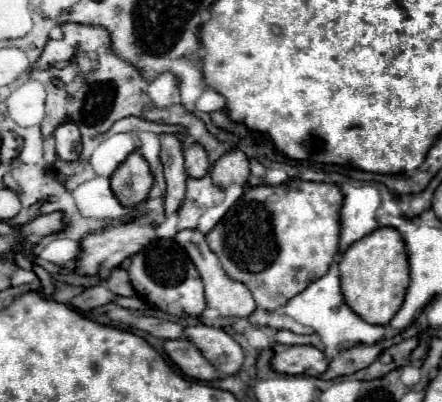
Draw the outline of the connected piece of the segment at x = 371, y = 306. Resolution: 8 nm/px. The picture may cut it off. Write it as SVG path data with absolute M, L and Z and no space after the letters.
M382 226L354 242L340 262L340 282L346 304L360 318L370 324L388 324L400 310L410 284L408 254L400 232L392 226Z

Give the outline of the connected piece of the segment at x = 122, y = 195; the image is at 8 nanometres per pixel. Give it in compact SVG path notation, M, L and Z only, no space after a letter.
M132 152L110 176L110 186L124 206L142 202L148 196L152 184L154 176L150 172L150 166L138 152Z

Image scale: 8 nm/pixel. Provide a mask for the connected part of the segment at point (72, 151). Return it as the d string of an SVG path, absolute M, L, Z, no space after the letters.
M66 120L60 124L54 132L56 136L56 154L62 160L78 160L82 152L82 140L80 140L80 130L74 120Z

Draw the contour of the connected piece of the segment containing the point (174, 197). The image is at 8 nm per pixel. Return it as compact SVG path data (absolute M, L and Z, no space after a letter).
M160 134L160 156L164 164L164 176L166 176L166 214L172 214L180 208L186 192L186 168L184 168L184 152L182 142L176 134Z

